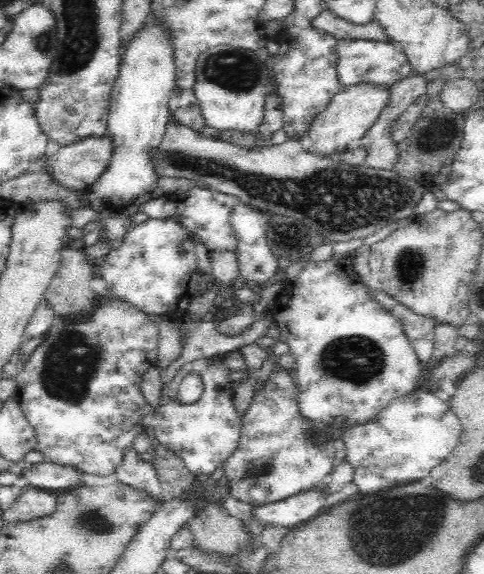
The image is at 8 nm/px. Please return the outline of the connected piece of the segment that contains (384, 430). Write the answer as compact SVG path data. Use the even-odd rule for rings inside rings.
M416 390L401 397L378 412L374 420L348 429L342 438L346 452L344 460L352 467L357 492L378 492L426 478L458 444L460 424L448 408L448 402L442 402L434 392L426 390Z

